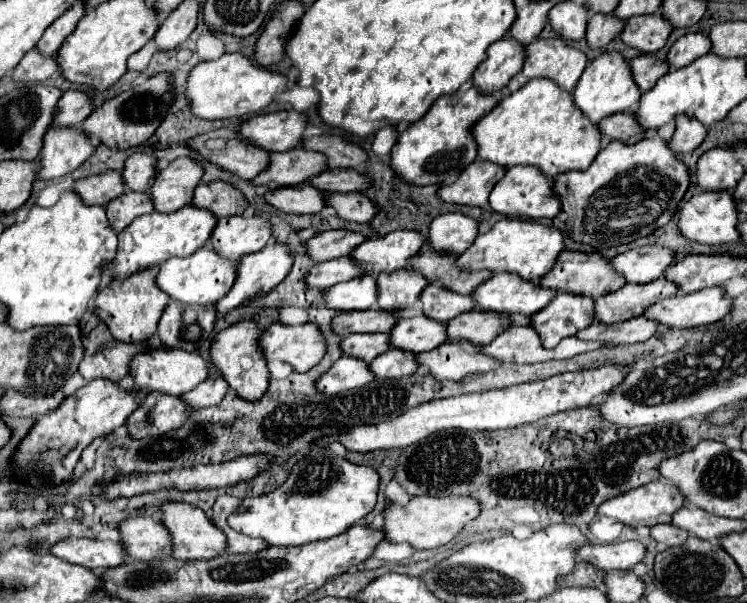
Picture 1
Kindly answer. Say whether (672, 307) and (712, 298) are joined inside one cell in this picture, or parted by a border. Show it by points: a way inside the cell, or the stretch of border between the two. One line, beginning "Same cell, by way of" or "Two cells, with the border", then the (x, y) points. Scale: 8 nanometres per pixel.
Same cell, by way of (692, 301)

